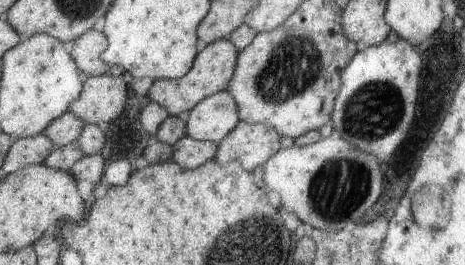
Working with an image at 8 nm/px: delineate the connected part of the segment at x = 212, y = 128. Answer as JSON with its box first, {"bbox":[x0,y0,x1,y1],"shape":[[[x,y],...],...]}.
{"bbox":[185,90,239,144],"shape":[[[225,90],[205,97],[191,108],[185,132],[196,141],[218,144],[239,121],[235,101]]]}

